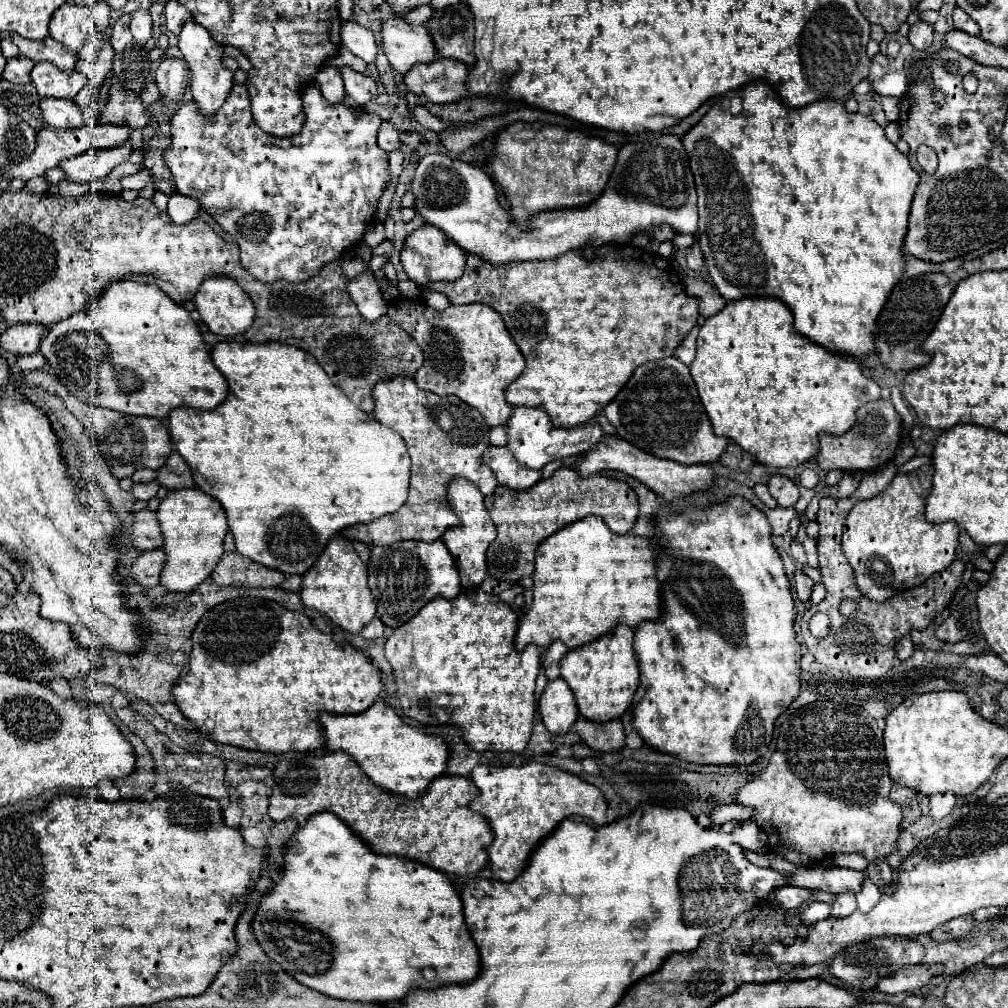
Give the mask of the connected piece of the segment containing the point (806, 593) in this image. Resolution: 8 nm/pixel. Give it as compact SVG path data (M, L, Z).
M798 571L798 573L794 575L794 587L796 587L796 593L798 593L800 601L806 603L806 601L810 599L810 593L812 593L814 581L812 581L808 575L804 575L802 571Z

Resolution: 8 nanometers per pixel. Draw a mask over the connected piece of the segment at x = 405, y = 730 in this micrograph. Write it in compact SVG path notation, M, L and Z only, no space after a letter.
M378 699L370 709L358 715L320 713L320 721L326 729L328 751L348 753L370 777L370 781L392 795L414 799L430 787L432 779L448 773L450 747L446 745L444 737L428 735L406 725L402 717L382 699Z

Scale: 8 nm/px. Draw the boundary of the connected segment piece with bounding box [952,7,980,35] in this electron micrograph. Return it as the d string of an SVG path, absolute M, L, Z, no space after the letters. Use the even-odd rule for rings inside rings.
M956 7L952 19L954 19L954 27L956 27L956 29L960 29L960 31L964 31L964 33L968 33L968 35L980 35L980 27L976 25L976 21L974 21L972 17L968 17L962 9Z

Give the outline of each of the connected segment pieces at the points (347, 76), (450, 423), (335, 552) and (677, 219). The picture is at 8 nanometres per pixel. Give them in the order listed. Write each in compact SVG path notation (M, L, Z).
M350 67L340 69L340 73L344 79L346 95L358 105L366 105L376 95L376 81L372 77L366 77L364 73L356 73Z
M400 377L390 379L388 383L378 383L374 387L374 419L386 427L392 427L402 435L412 457L412 475L410 475L410 493L408 501L396 515L384 515L368 525L356 525L344 529L342 535L374 545L390 545L402 539L418 541L436 541L450 527L458 527L456 515L448 505L448 485L458 477L472 477L472 483L480 489L482 495L492 495L498 481L488 465L484 465L482 455L490 447L490 425L484 417L460 401L458 397L434 395L416 387L414 379Z
M334 537L332 543L328 543L328 547L322 551L320 559L304 573L300 597L306 607L328 615L344 631L360 633L376 613L376 601L368 591L366 579L366 563L356 555L352 543L344 537Z
M648 135L646 141L628 143L620 149L612 177L604 193L580 209L546 211L530 219L530 229L522 229L512 215L502 209L498 193L488 173L476 165L450 159L442 153L432 153L416 165L412 191L416 195L416 211L426 223L440 227L464 251L476 253L482 259L500 265L526 259L554 259L568 249L584 245L604 245L630 239L632 231L652 227L652 223L668 223L680 235L696 233L698 209L696 187L688 165L688 155L676 135Z

